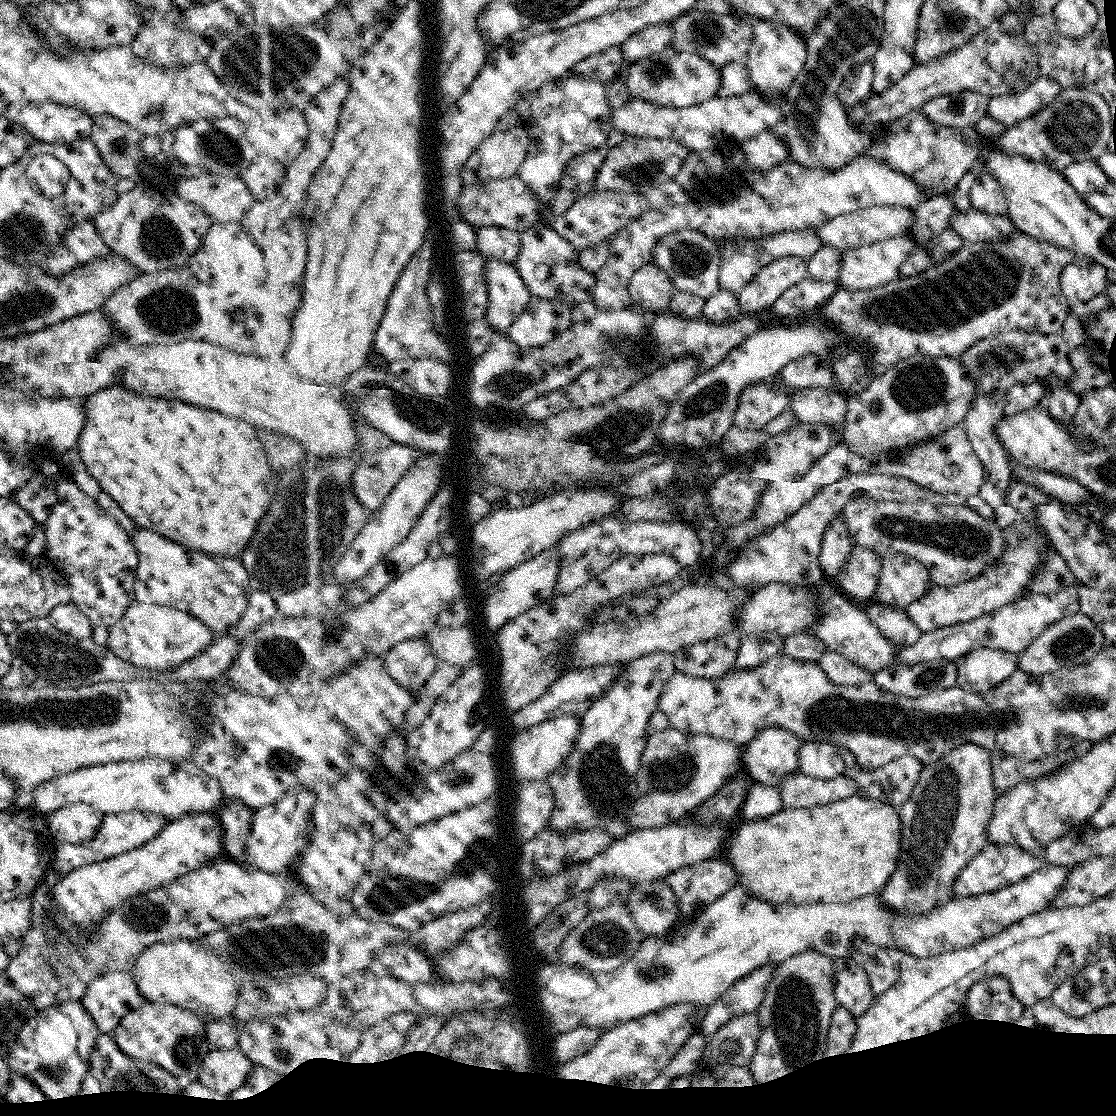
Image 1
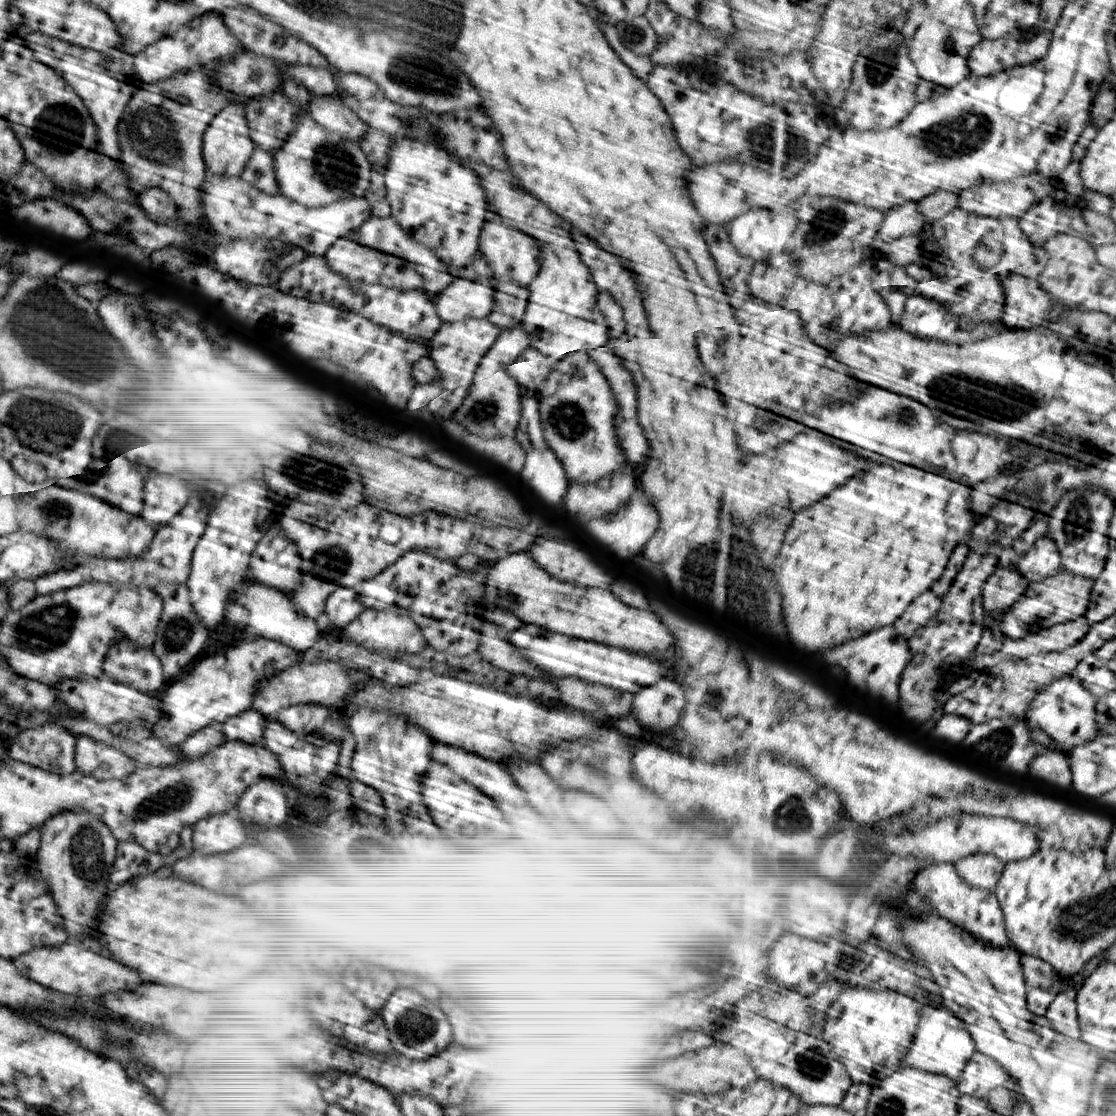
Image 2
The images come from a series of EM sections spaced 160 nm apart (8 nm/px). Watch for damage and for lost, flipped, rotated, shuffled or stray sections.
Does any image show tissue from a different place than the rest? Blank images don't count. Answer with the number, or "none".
none

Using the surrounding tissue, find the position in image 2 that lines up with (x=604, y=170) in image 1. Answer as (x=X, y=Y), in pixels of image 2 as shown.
(x=394, y=268)

